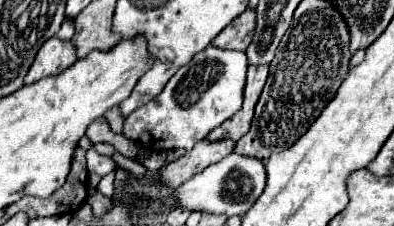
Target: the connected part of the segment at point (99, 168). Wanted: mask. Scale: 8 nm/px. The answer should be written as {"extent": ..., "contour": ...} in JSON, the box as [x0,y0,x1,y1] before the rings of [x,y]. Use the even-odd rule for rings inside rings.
{"extent":[87,149,115,175],"contour":[[[95,149],[87,151],[87,169],[89,171],[97,171],[99,175],[105,175],[107,171],[115,171],[115,161],[111,157],[99,155]]]}

